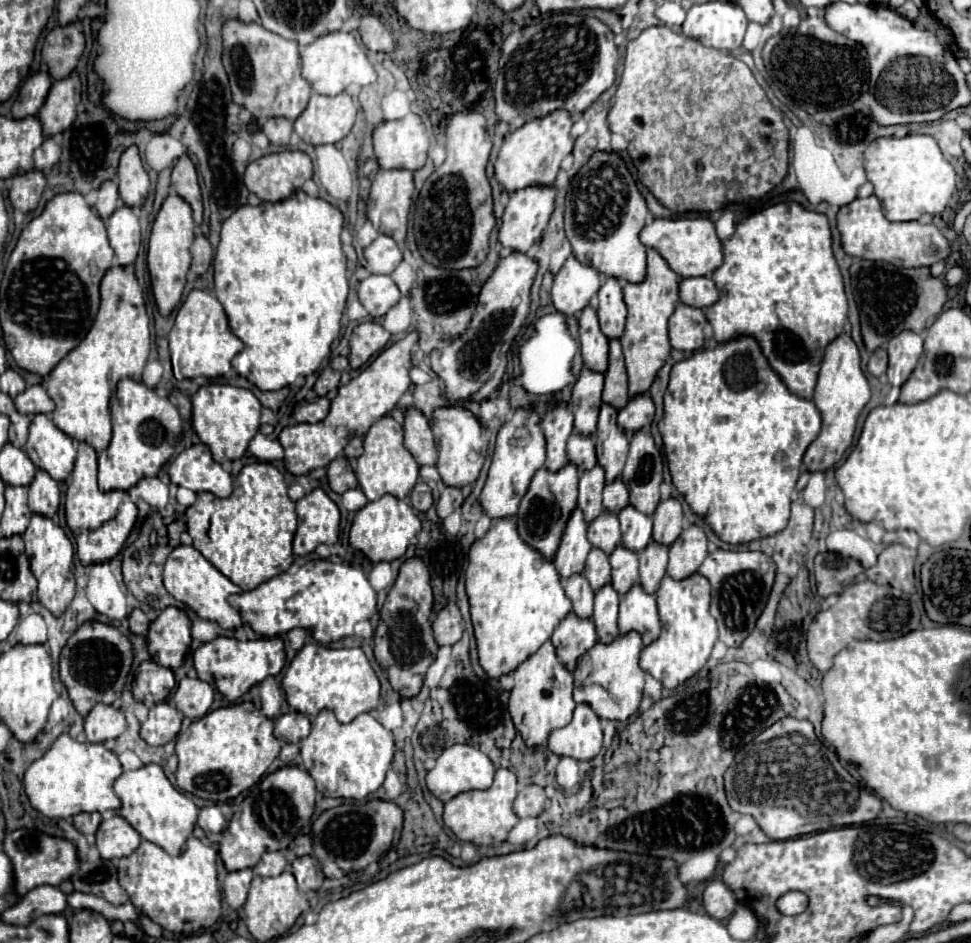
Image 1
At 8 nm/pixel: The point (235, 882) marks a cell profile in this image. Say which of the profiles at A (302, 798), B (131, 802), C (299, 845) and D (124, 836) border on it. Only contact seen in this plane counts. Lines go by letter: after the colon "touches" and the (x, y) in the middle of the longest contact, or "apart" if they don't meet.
A: touches (238, 870)
B: apart
C: apart
D: apart

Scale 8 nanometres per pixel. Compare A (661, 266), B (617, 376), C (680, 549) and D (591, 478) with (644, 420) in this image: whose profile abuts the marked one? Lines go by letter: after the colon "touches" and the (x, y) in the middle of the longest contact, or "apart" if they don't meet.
A: touches (639, 393)
B: touches (624, 404)
C: apart
D: apart

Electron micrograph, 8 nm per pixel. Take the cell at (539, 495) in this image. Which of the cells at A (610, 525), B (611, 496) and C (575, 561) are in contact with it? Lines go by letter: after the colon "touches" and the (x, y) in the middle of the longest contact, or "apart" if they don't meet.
A: apart
B: apart
C: touches (562, 532)

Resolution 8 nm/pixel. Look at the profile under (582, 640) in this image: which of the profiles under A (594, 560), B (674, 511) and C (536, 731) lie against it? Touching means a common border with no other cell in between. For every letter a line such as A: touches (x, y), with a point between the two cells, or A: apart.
A: apart
B: apart
C: touches (559, 657)

